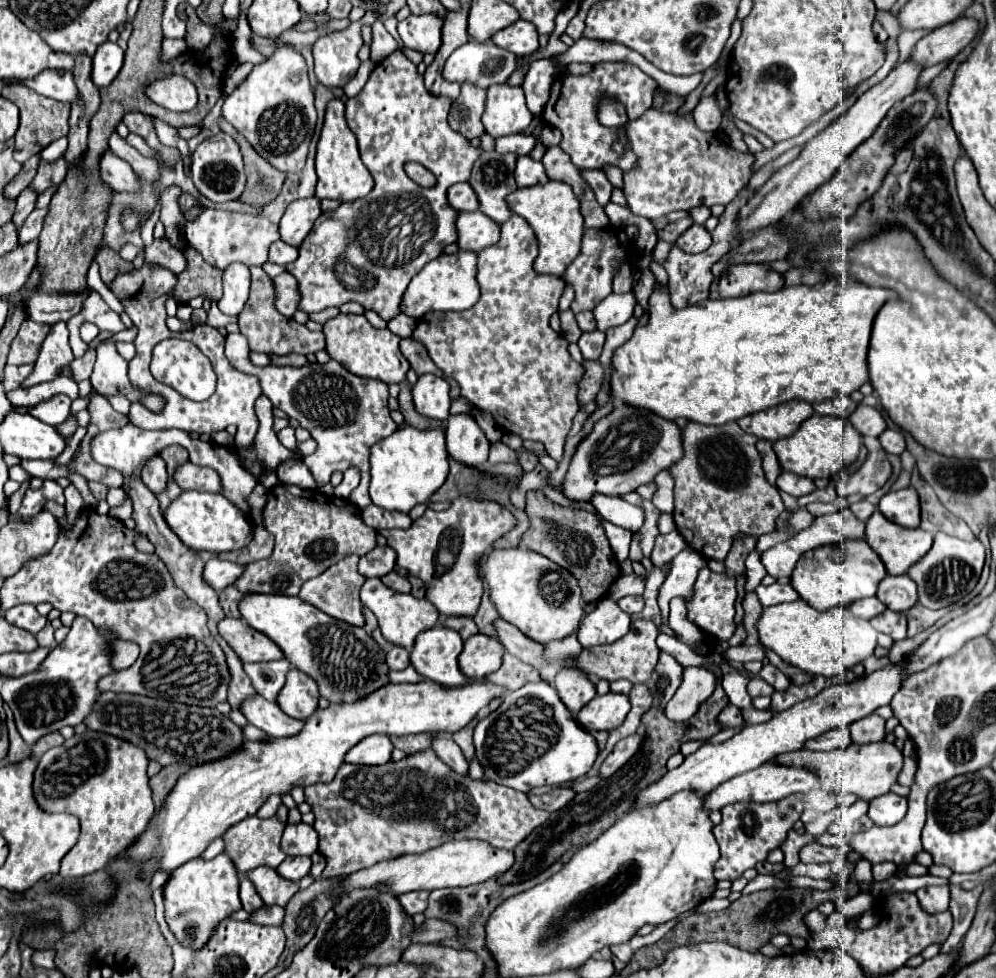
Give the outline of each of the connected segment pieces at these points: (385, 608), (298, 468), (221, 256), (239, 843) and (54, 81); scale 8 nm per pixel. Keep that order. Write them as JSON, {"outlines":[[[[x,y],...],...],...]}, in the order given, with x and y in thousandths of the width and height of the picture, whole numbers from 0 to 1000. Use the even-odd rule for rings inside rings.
{"outlines":[[[[366,592],[364,600],[362,600],[362,617],[368,619],[377,627],[387,655],[401,660],[405,664],[413,664],[417,657],[417,651],[423,645],[437,641],[439,631],[441,631],[441,625],[429,612],[417,612],[415,608],[399,606],[399,604],[387,600],[381,592]]],[[[250,355],[248,357],[248,381],[256,383],[262,390],[264,404],[270,406],[274,416],[280,416],[290,426],[298,428],[304,439],[312,443],[312,447],[318,451],[318,459],[314,463],[312,482],[304,471],[288,471],[282,473],[278,480],[278,488],[282,494],[300,496],[304,500],[316,500],[318,488],[318,500],[322,500],[326,494],[330,494],[330,488],[334,482],[346,482],[348,478],[360,478],[362,480],[362,496],[352,504],[350,512],[358,514],[360,520],[372,516],[370,510],[370,459],[374,453],[391,447],[399,433],[391,426],[389,418],[389,392],[381,388],[366,388],[350,381],[346,375],[342,375],[338,369],[330,369],[328,373],[312,371],[308,375],[296,377],[296,375],[258,375],[250,369]]],[[[206,212],[204,218],[196,226],[188,226],[186,244],[192,253],[196,253],[210,271],[226,275],[230,269],[244,269],[264,271],[268,267],[270,251],[280,244],[280,232],[266,224],[264,220],[250,220],[250,218],[234,218],[222,214]]],[[[250,835],[242,842],[236,842],[234,846],[230,846],[230,850],[226,850],[226,854],[222,854],[222,858],[226,860],[224,872],[232,876],[232,880],[236,882],[236,887],[242,895],[246,895],[258,887],[264,887],[264,884],[278,889],[282,884],[282,880],[288,876],[280,866],[284,848],[286,848],[286,844],[278,835],[272,835],[272,837]]],[[[43,73],[33,81],[21,83],[21,87],[57,103],[67,103],[67,105],[79,103],[79,93],[69,73]]]]}

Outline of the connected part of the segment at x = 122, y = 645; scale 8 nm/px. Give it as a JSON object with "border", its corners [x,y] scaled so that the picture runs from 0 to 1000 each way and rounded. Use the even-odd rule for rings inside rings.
{"border":[[[117,655],[117,657],[109,660],[109,666],[111,666],[111,682],[113,682],[113,686],[128,684],[140,672],[140,662],[136,657],[132,657],[132,655]]]}

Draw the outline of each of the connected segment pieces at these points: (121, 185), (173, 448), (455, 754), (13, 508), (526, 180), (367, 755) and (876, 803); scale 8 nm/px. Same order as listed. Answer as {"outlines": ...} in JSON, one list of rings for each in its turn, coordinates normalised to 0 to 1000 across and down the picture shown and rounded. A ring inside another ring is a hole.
{"outlines":[[[[109,152],[101,156],[99,179],[101,179],[101,185],[105,185],[115,195],[138,195],[140,193],[140,185],[134,173],[130,171],[130,167],[113,158],[113,154]]],[[[170,455],[170,457],[166,457],[166,459],[162,461],[162,467],[164,467],[166,473],[168,473],[168,484],[170,484],[170,486],[174,486],[176,478],[180,478],[180,475],[184,475],[184,473],[190,471],[188,459],[182,457],[182,455]]],[[[439,752],[439,754],[435,756],[435,768],[437,768],[439,774],[441,774],[447,782],[451,782],[455,788],[459,788],[461,792],[469,792],[469,788],[471,788],[471,778],[467,776],[467,772],[463,770],[461,762],[459,762],[453,754],[449,754],[449,752]]],[[[30,490],[23,493],[21,495],[21,498],[13,504],[13,506],[10,507],[10,513],[9,513],[9,524],[10,526],[15,526],[19,521],[22,515],[22,511],[24,509],[24,506],[30,498]]],[[[519,161],[517,185],[519,185],[519,191],[535,191],[535,189],[549,187],[551,183],[541,165],[535,165],[533,161]]],[[[372,752],[358,760],[346,772],[346,780],[354,782],[387,782],[393,776],[395,762],[387,752]]],[[[891,811],[872,819],[872,837],[883,846],[903,842],[909,835],[909,831],[911,831],[911,817],[899,811]]]]}

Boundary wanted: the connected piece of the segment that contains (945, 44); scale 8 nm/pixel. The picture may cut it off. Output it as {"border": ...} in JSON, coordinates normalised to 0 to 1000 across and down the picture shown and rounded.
{"border":[[[963,17],[957,24],[937,30],[915,52],[915,60],[925,62],[929,69],[941,66],[953,58],[965,54],[983,36],[983,21],[975,17]]]}

